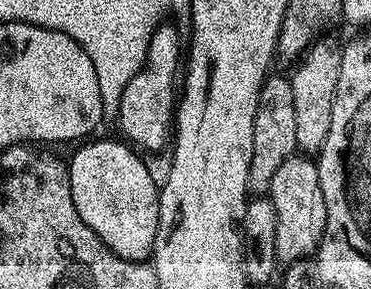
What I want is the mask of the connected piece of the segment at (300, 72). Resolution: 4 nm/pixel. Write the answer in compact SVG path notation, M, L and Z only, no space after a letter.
M315 41L306 49L306 54L297 60L294 72L289 72L288 78L292 85L292 109L296 109L296 148L299 152L311 157L317 156L321 151L328 135L328 125L332 123L332 101L336 93L336 85L340 77L340 61L342 52L330 43Z

